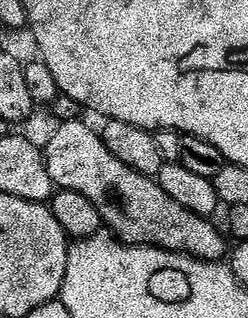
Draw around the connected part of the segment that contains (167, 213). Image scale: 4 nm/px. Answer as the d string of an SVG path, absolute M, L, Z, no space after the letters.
M84 120L61 121L57 126L60 127L53 132L52 139L49 140L48 146L46 145L48 171L52 177L53 187L60 190L73 190L86 196L91 204L97 206L97 210L103 218L103 225L115 237L129 244L147 244L174 250L198 258L202 262L218 262L229 253L230 246L224 243L225 235L223 233L220 235L216 231L212 220L182 208L182 204L178 204L170 196L166 196L159 181L153 180L149 175L134 172L134 168L130 168L122 160L118 160L118 156L104 143L103 137L97 131L95 134L84 123Z

